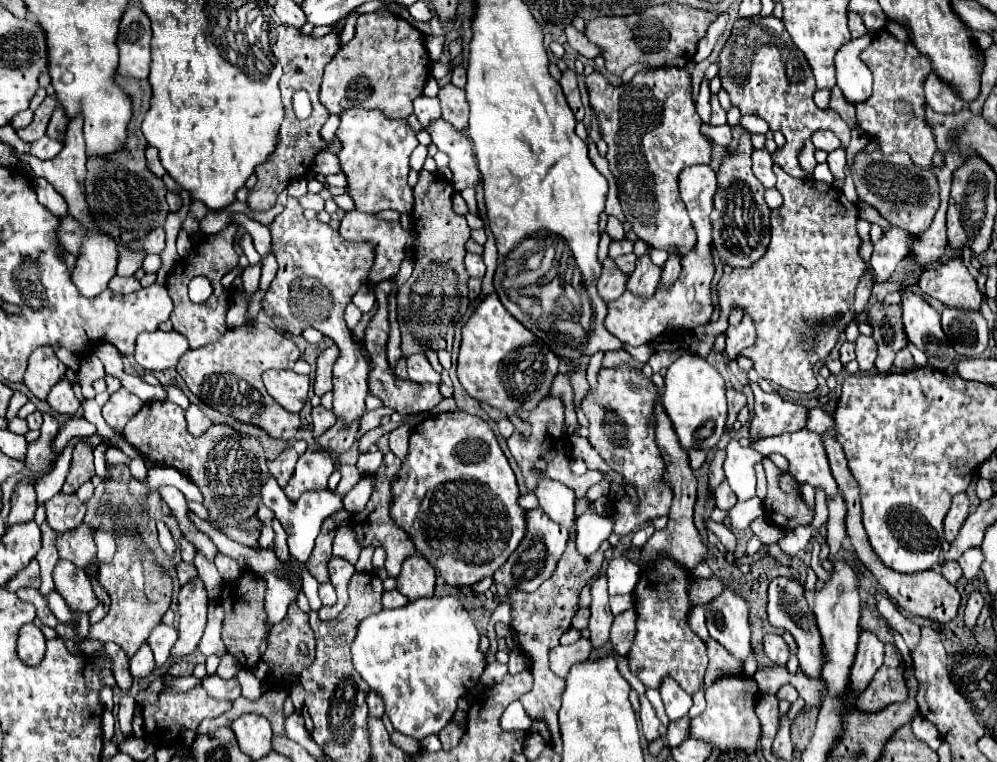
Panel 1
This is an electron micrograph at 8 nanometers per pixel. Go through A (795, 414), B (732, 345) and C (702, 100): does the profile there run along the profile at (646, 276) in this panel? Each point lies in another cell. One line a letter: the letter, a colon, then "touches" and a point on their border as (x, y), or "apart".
A: apart
B: apart
C: apart

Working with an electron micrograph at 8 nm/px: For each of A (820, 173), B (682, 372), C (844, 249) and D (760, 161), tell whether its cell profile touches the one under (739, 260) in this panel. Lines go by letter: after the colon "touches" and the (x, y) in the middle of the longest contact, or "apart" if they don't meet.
A: apart
B: apart
C: touches (765, 248)
D: touches (753, 172)

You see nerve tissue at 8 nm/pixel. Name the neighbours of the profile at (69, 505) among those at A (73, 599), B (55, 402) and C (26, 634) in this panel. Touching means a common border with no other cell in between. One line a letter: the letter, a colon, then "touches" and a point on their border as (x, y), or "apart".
A: apart
B: apart
C: apart

